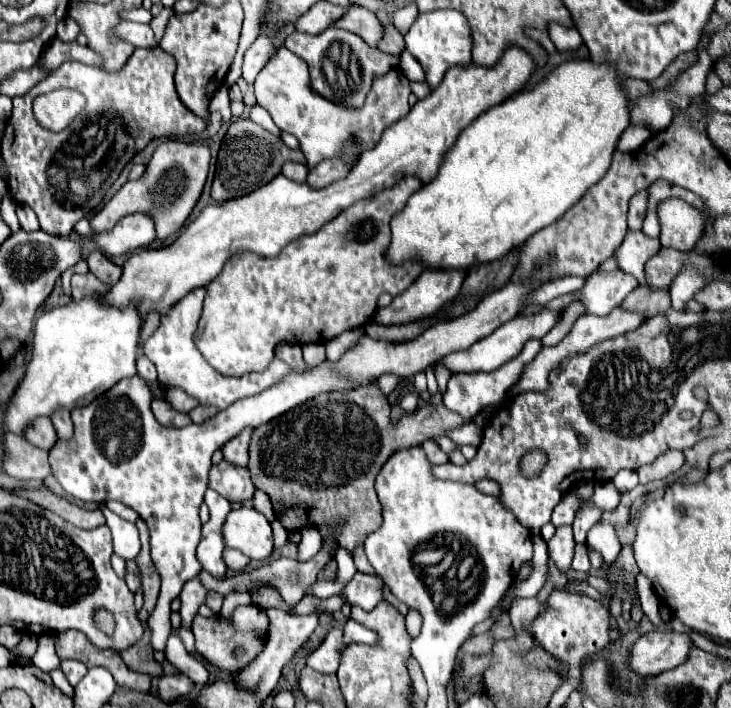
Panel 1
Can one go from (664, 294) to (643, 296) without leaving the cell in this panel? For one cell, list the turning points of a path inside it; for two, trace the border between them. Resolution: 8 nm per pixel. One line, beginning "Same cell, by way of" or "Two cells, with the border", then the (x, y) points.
Same cell, by way of (653, 300)

